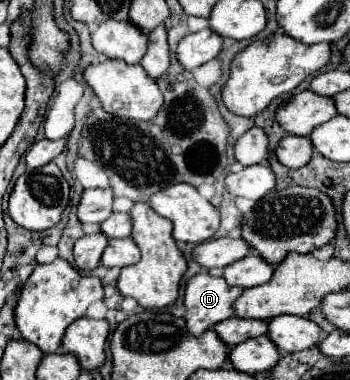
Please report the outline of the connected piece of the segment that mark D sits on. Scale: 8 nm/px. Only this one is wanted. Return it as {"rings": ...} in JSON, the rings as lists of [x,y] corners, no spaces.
{"rings":[[[197,273],[185,283],[185,323],[191,335],[201,335],[203,331],[211,329],[215,323],[229,319],[233,315],[233,303],[243,293],[241,287],[231,287],[223,277],[213,277],[209,273]]]}

